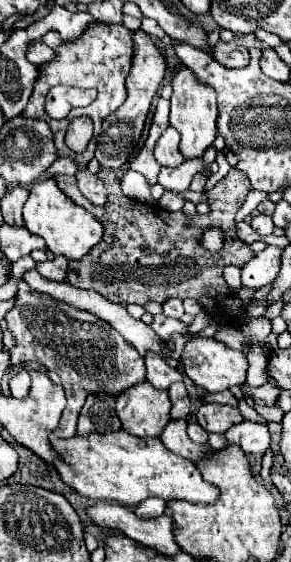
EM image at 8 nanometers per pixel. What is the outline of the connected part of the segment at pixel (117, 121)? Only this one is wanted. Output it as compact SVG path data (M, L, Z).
M135 30L133 32L133 60L131 60L131 70L127 76L127 100L117 108L117 112L113 112L107 122L103 122L103 132L99 134L99 144L95 150L95 158L99 160L99 164L107 170L117 170L121 168L129 154L133 152L141 130L145 126L145 118L147 112L151 108L151 100L159 88L159 84L165 78L165 58L161 54L161 50L157 48L157 44L151 40L149 34L145 34L143 30Z

